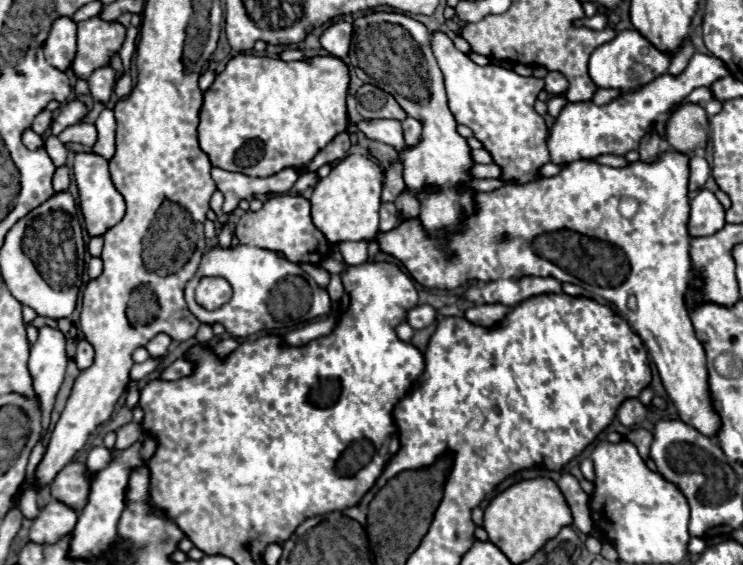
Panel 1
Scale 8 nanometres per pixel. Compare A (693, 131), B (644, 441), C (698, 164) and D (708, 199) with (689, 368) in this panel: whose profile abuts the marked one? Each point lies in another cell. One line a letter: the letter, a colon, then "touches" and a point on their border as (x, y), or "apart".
A: touches (680, 151)
B: apart
C: touches (688, 173)
D: touches (688, 219)

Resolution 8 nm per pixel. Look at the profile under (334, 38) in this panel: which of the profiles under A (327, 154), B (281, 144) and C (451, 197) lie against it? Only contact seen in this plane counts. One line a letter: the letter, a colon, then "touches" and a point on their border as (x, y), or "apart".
A: apart
B: touches (337, 57)
C: touches (350, 41)

